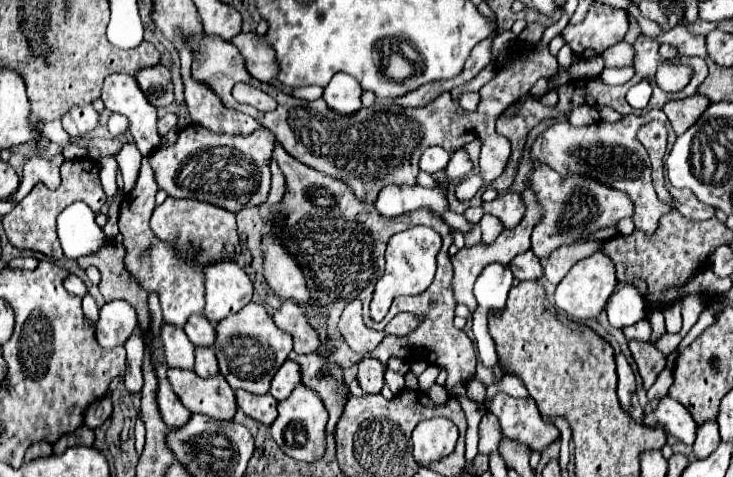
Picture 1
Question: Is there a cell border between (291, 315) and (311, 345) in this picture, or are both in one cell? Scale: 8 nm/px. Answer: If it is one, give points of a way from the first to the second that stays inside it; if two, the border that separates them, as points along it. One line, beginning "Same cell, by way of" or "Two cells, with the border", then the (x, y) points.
Same cell, by way of (311, 342)

